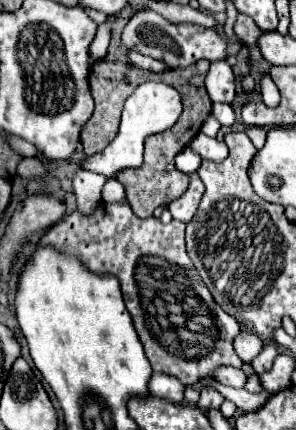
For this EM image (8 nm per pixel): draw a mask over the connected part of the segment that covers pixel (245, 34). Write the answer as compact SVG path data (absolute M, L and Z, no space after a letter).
M238 16L236 22L234 22L234 32L236 36L248 44L248 50L250 50L250 62L256 62L260 60L260 52L256 48L256 40L260 38L262 30L256 28L256 22L250 18L250 16Z

